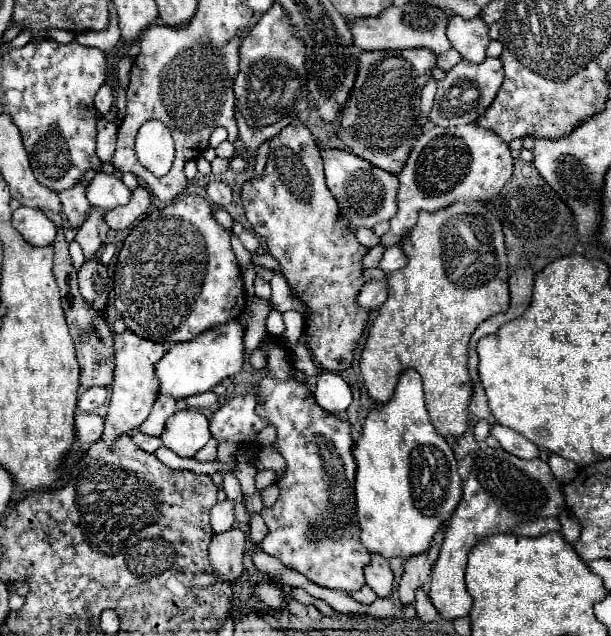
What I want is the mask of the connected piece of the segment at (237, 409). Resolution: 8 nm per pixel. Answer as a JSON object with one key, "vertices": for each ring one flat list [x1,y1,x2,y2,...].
{"vertices":[[236,396,218,408,210,418,210,430,216,440,234,440,238,444,254,444,254,434,266,426,256,414,256,396]]}

